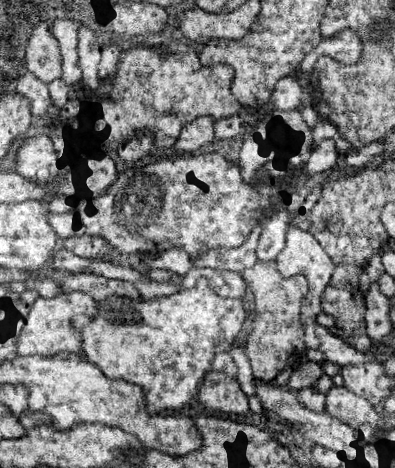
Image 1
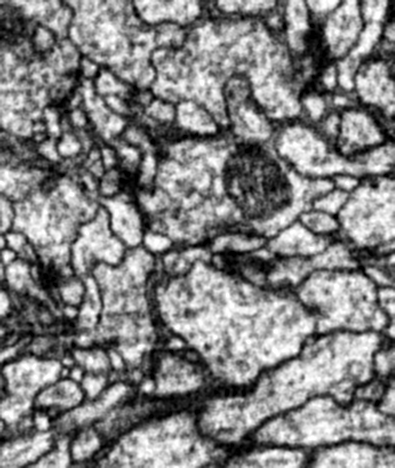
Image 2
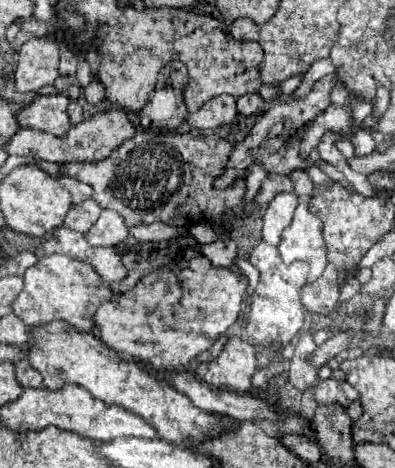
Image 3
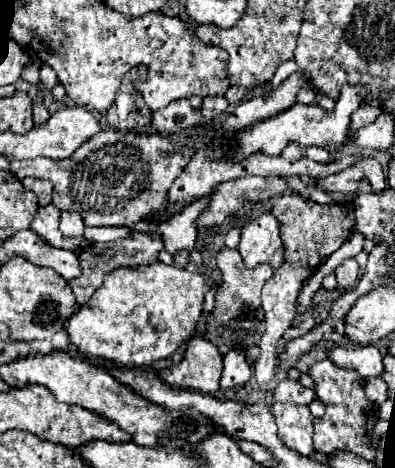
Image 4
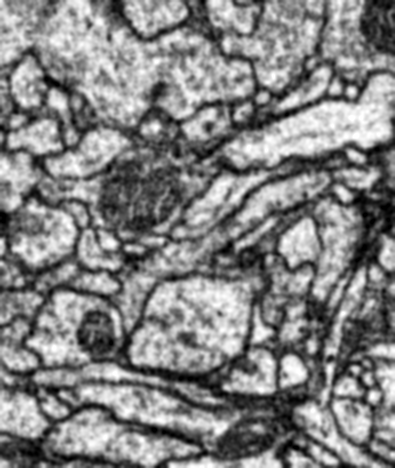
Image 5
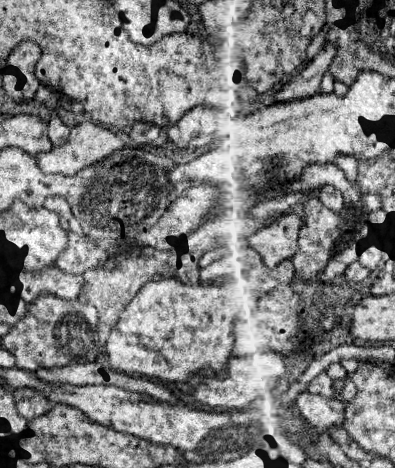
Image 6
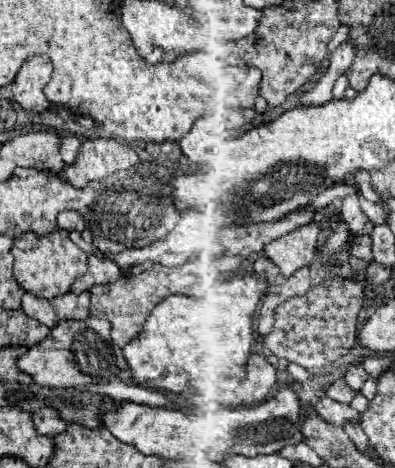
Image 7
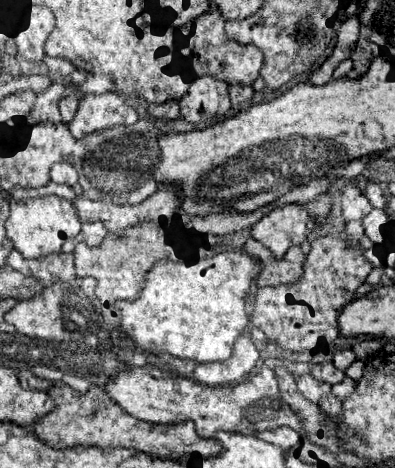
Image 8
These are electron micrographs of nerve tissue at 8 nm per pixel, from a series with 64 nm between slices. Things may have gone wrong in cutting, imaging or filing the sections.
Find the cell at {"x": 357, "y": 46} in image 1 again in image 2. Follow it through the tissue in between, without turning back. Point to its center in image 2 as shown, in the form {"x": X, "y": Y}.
{"x": 42, "y": 40}

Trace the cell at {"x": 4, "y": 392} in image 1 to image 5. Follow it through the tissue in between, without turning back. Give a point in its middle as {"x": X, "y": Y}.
{"x": 5, "y": 344}

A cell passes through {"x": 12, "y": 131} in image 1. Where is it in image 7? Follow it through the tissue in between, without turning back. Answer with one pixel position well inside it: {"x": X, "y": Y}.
{"x": 29, "y": 85}

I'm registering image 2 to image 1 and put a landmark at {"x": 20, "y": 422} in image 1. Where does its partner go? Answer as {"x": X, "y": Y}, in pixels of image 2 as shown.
{"x": 384, "y": 394}

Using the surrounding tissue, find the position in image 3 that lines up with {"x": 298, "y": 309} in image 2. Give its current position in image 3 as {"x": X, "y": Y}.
{"x": 104, "y": 297}

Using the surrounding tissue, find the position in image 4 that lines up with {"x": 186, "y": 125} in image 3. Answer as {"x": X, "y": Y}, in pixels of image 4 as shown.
{"x": 151, "y": 126}

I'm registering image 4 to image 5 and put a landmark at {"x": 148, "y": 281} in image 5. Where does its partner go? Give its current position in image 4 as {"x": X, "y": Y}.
{"x": 102, "y": 266}

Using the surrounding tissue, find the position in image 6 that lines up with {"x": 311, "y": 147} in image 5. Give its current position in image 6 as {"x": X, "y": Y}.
{"x": 298, "y": 144}

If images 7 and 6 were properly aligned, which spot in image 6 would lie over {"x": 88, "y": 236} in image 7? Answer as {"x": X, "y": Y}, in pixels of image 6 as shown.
{"x": 73, "y": 221}

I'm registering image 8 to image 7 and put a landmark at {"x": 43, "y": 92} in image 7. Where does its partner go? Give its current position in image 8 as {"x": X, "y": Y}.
{"x": 45, "y": 46}

